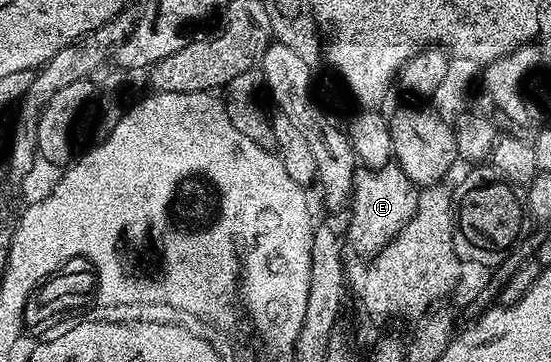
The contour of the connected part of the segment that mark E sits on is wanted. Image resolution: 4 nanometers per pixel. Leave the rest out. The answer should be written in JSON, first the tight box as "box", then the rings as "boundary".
{"box":[345,164,419,260],"boundary":[[[388,164],[379,170],[369,170],[366,168],[356,169],[355,187],[351,193],[351,205],[349,207],[349,215],[351,219],[347,222],[347,236],[345,234],[345,242],[355,254],[360,254],[363,260],[370,259],[378,254],[381,248],[385,248],[396,238],[401,232],[401,228],[405,228],[405,224],[409,224],[409,220],[415,214],[417,208],[417,200],[419,199],[419,190],[413,185],[403,169],[394,164]]]}

